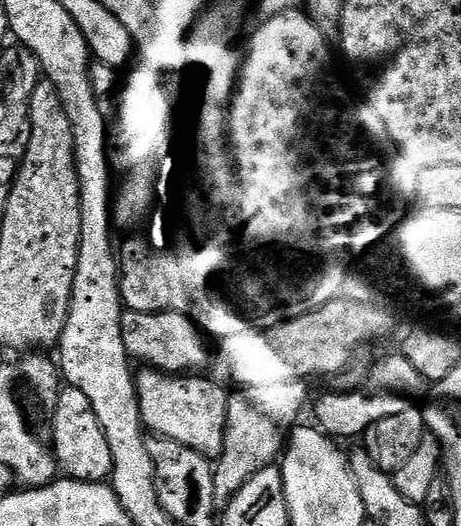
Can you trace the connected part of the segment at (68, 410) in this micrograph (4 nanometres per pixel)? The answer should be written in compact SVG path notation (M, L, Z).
M68 386L61 391L50 423L56 462L65 477L91 484L107 481L111 477L110 442L106 442L106 434L102 434L102 426L98 426L98 418L94 418L94 406L90 406L90 398L86 398L82 390Z

